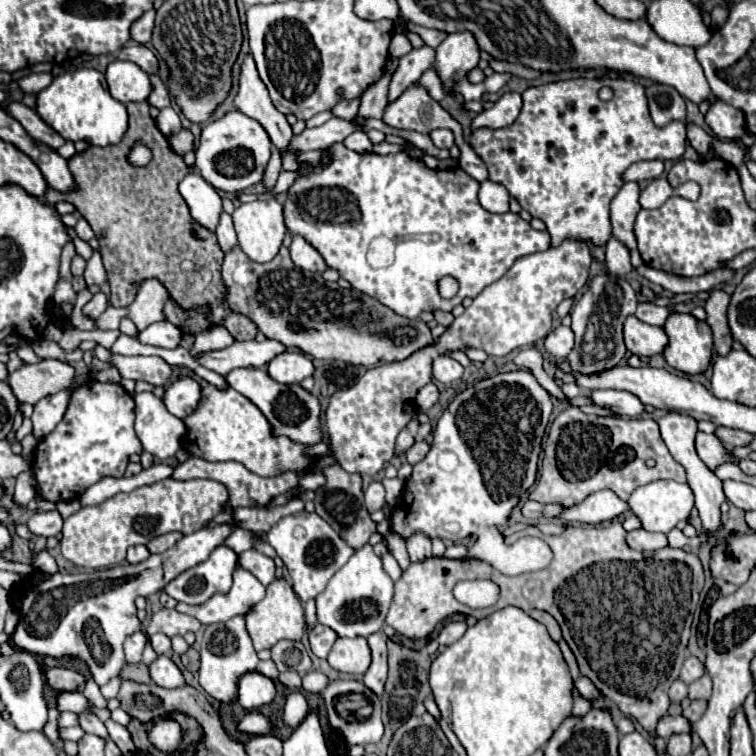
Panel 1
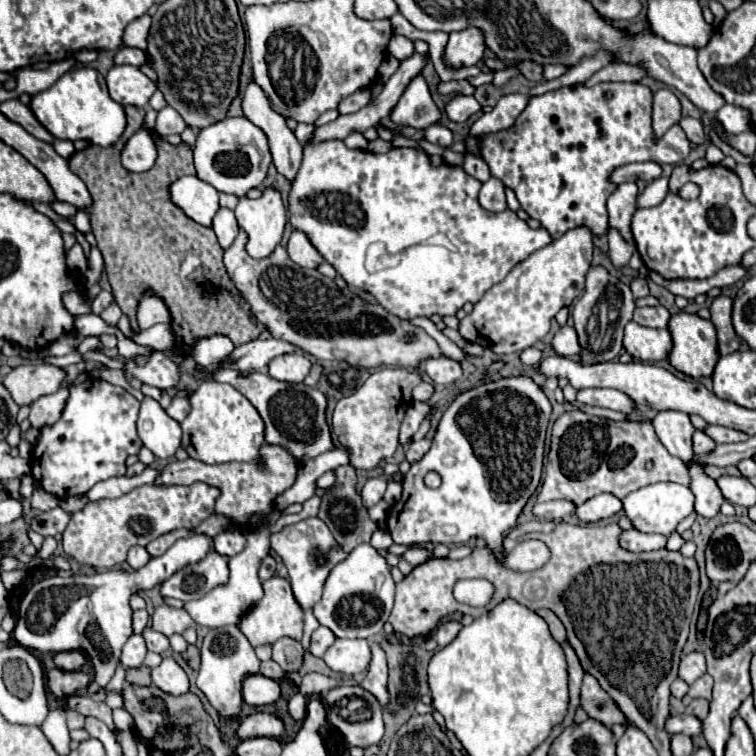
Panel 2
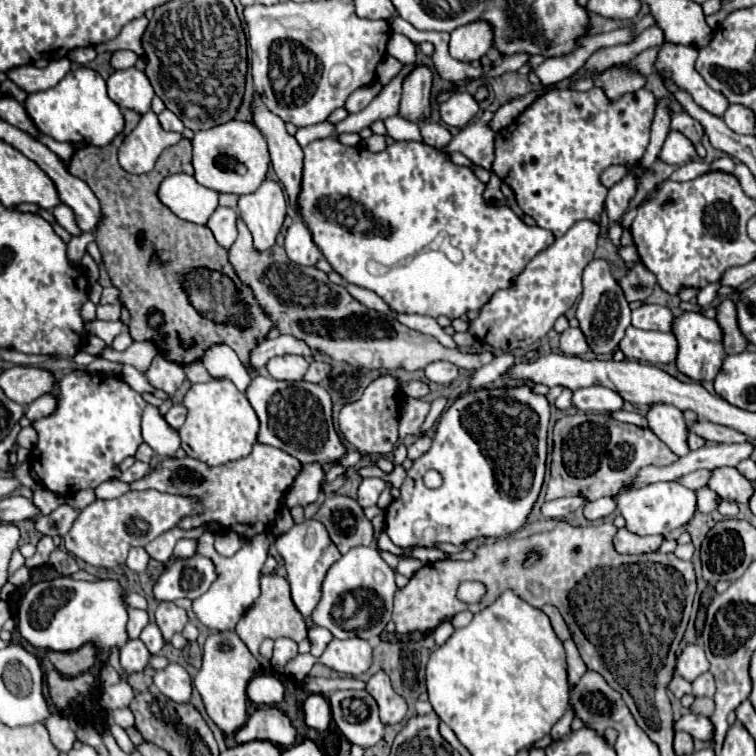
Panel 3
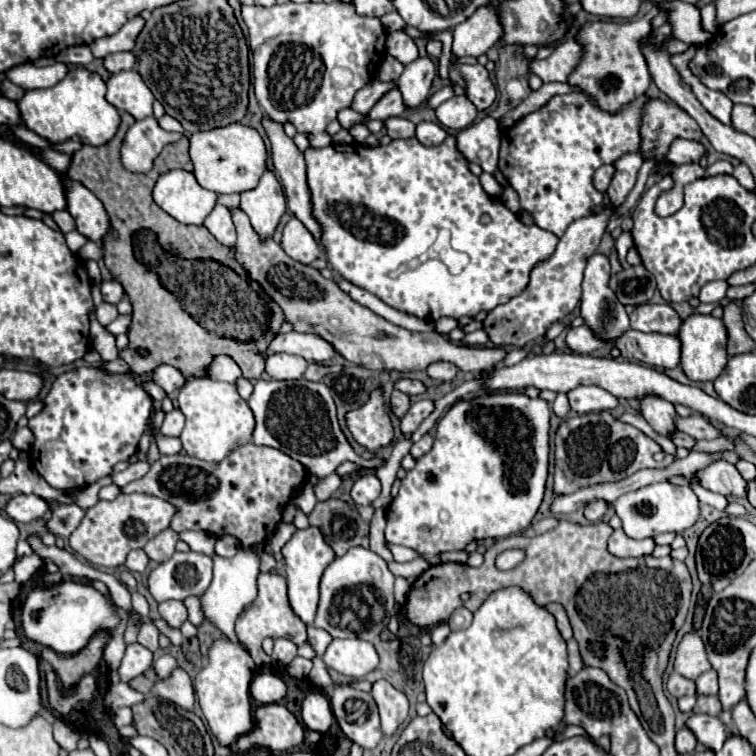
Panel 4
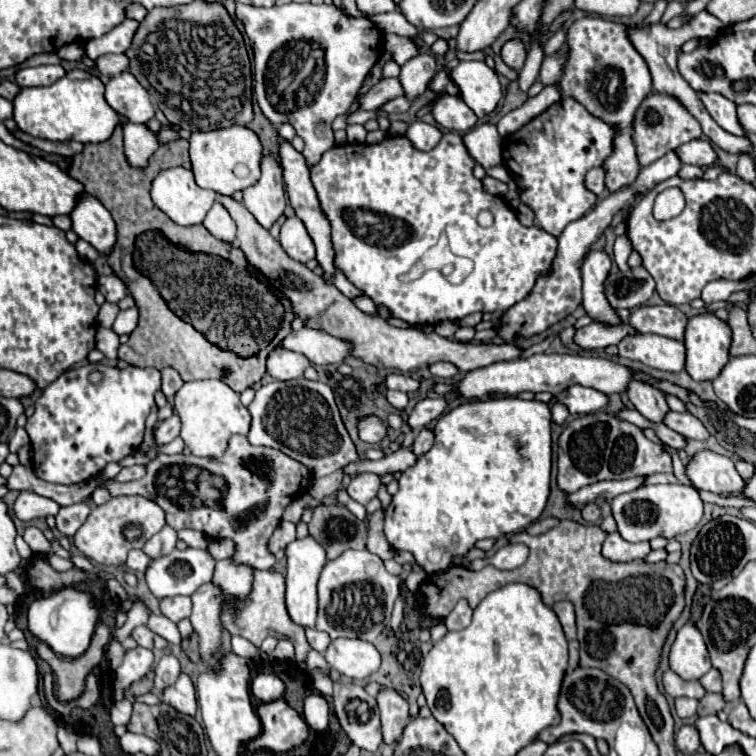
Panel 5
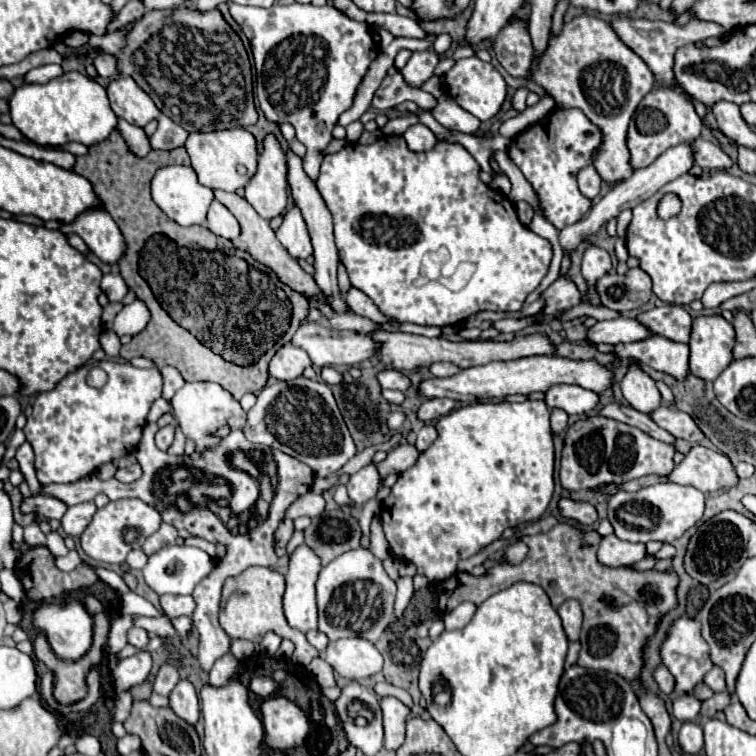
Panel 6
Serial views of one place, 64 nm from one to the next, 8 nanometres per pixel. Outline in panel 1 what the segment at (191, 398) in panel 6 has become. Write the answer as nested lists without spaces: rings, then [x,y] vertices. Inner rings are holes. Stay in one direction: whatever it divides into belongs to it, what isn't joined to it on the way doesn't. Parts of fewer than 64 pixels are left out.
[[[212,384],[204,386],[204,400],[200,400],[200,408],[196,408],[196,412],[192,412],[192,416],[188,416],[184,424],[188,428],[190,454],[208,462],[236,460],[244,464],[250,472],[264,478],[278,476],[284,472],[306,474],[310,472],[310,466],[328,452],[326,442],[306,446],[290,440],[288,436],[274,436],[270,422],[258,406],[254,406],[246,396],[232,388],[220,392]]]

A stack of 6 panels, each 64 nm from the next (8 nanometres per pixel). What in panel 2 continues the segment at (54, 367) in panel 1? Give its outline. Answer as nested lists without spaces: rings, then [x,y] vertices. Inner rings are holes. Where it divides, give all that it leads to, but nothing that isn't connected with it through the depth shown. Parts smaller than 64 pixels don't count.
[[[34,362],[14,368],[10,374],[4,376],[2,384],[8,388],[14,402],[22,406],[36,402],[40,396],[58,392],[64,380],[66,380],[66,370],[54,364]]]

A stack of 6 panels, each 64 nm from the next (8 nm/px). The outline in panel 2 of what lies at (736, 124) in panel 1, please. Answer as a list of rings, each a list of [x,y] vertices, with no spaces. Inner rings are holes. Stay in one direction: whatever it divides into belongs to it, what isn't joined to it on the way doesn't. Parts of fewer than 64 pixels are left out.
[[[724,104],[716,114],[714,120],[720,122],[722,130],[730,136],[736,136],[740,132],[748,132],[752,130],[752,122],[748,112],[744,112],[744,108],[736,108],[732,104]]]

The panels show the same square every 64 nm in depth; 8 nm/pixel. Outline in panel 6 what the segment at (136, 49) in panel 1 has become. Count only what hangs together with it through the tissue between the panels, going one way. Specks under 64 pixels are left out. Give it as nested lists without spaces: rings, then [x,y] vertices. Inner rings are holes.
[[[100,54],[94,58],[94,66],[98,70],[100,76],[106,76],[106,78],[112,78],[118,74],[118,60],[110,54]]]

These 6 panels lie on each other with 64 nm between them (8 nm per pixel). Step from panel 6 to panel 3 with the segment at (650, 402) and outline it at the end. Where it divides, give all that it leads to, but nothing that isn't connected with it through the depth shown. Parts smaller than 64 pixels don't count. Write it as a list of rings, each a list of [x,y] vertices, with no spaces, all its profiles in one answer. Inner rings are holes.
[[[654,404],[648,410],[646,420],[648,420],[648,428],[678,457],[686,456],[690,452],[686,442],[690,430],[682,410],[672,408],[668,404]]]

